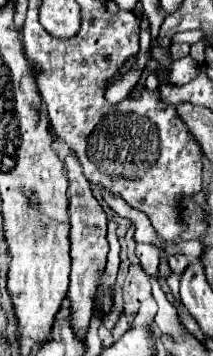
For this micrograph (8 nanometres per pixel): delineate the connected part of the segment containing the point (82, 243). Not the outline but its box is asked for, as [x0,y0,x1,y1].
[66,152,108,340]

